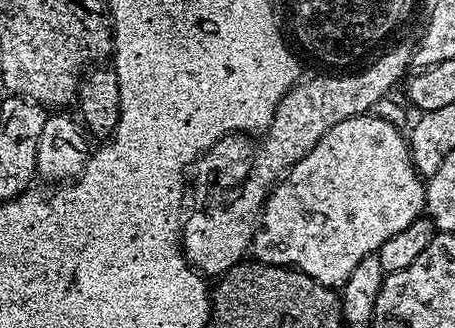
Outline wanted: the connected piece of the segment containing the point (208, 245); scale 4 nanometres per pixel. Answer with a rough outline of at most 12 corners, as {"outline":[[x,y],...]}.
{"outline":[[412,43],[356,74],[295,83],[262,131],[199,155],[184,258],[248,257],[271,187],[341,120],[376,109]]}

